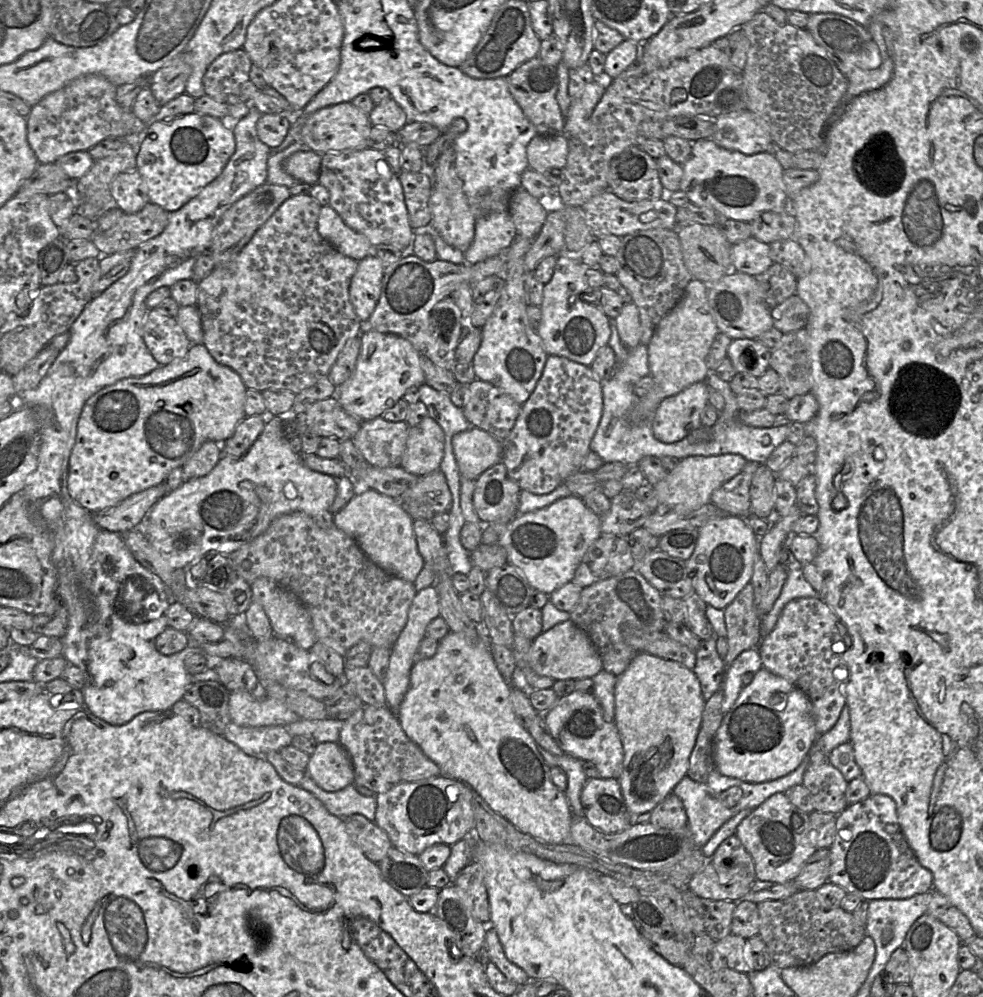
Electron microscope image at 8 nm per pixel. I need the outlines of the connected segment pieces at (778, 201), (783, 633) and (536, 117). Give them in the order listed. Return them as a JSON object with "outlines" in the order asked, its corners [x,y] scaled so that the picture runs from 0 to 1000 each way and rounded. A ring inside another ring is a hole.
{"outlines":[[[[723,139],[707,141],[703,149],[702,159],[693,165],[696,175],[692,186],[702,203],[724,209],[740,220],[760,224],[777,213],[804,213],[804,199],[797,182],[798,170],[782,152],[758,155],[734,148]]],[[[814,599],[802,604],[786,632],[771,647],[776,669],[786,676],[799,680],[821,697],[833,737],[840,735],[849,727],[861,707],[860,691],[865,681],[865,648],[866,640],[860,627],[838,602],[828,599]]],[[[547,56],[543,57],[526,67],[517,76],[517,83],[520,95],[544,126],[547,135],[573,134],[575,118],[566,99],[569,85],[567,66],[556,63]]]]}

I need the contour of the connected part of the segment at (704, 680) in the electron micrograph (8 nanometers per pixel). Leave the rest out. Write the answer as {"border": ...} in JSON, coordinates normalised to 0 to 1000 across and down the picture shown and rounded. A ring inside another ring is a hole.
{"border":[[[726,634],[724,639],[712,643],[707,668],[704,671],[712,684],[717,704],[733,690],[739,671],[738,663],[728,652],[729,639],[731,638]]]}

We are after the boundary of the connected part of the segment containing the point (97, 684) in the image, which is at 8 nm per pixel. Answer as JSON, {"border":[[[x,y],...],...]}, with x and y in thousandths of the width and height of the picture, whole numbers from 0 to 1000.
{"border":[[[255,106],[250,116],[236,122],[239,152],[225,175],[183,210],[172,213],[172,223],[167,232],[136,251],[129,274],[103,295],[97,296],[86,307],[70,330],[70,343],[60,353],[39,387],[13,398],[17,407],[34,411],[41,428],[38,469],[28,477],[22,492],[44,523],[52,529],[56,539],[53,562],[58,571],[58,598],[69,613],[69,628],[66,637],[61,641],[64,646],[63,659],[79,669],[86,678],[86,687],[82,692],[85,709],[98,719],[115,727],[124,727],[145,714],[172,712],[180,703],[185,702],[195,686],[194,678],[188,670],[188,661],[193,657],[205,655],[211,661],[211,670],[215,671],[218,671],[218,663],[225,660],[213,660],[205,649],[190,648],[172,658],[160,653],[159,639],[172,629],[169,613],[178,603],[174,602],[166,582],[136,560],[124,536],[103,530],[95,522],[94,515],[71,497],[70,460],[77,441],[79,421],[87,402],[104,389],[126,379],[146,377],[163,368],[145,341],[148,320],[153,311],[149,306],[149,299],[163,288],[174,288],[182,281],[195,280],[199,260],[207,252],[214,251],[216,235],[230,211],[271,183],[293,189],[305,183],[289,170],[289,162],[298,153],[316,150],[306,137],[306,119],[299,118],[299,114],[300,112],[296,113],[296,126],[289,141],[278,149],[262,137],[260,124],[266,113],[258,106]]]}

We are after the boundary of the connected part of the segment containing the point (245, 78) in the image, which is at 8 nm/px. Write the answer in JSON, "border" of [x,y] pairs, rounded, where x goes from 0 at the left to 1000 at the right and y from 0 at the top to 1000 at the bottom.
{"border":[[[248,48],[224,55],[207,77],[209,95],[232,105],[255,103],[262,90],[253,78],[256,65]]]}

